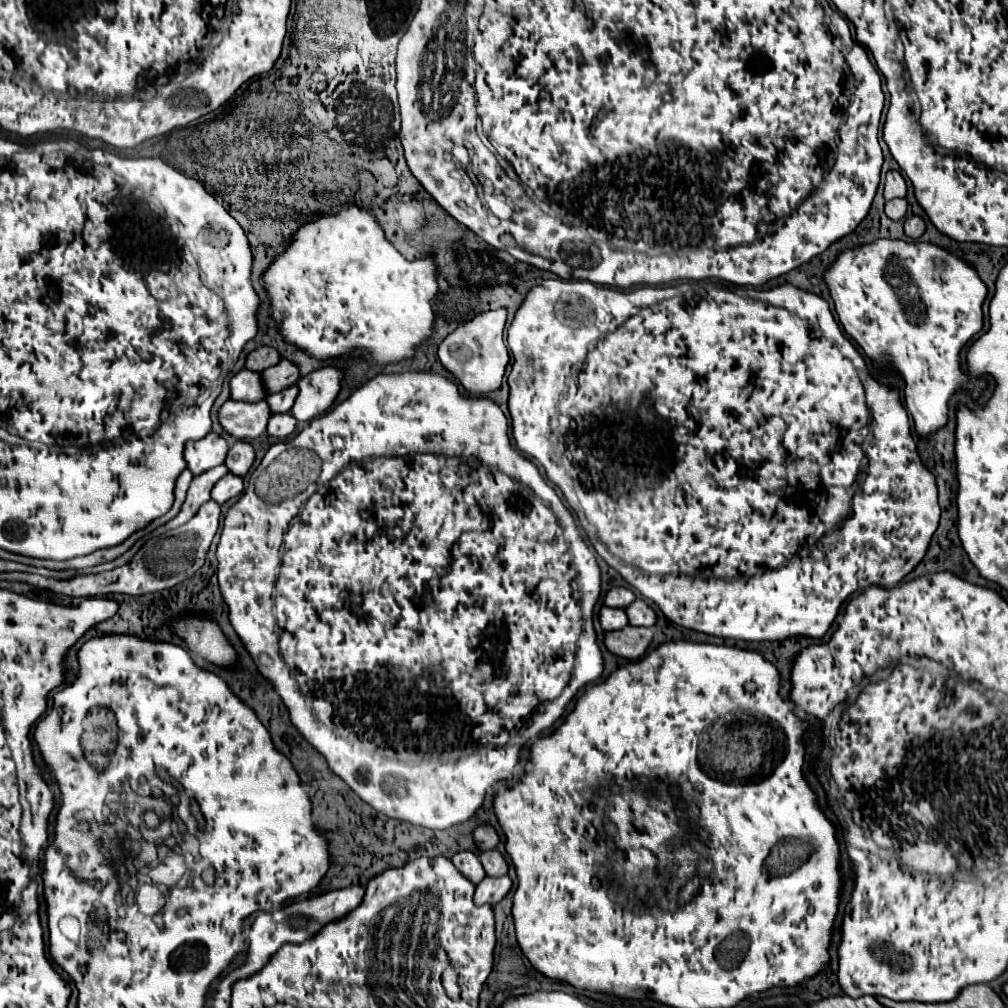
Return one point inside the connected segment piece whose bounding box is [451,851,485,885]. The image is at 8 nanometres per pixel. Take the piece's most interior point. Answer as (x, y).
(466, 862)

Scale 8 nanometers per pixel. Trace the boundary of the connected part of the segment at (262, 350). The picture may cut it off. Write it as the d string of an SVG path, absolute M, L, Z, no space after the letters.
M259 347L259 349L255 349L255 351L251 351L247 355L245 369L255 371L255 373L261 373L267 367L277 365L277 363L279 363L279 353L275 349L271 349L271 347Z

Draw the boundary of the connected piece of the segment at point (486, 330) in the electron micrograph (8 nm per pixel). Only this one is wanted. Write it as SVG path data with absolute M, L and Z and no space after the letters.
M505 309L479 313L471 321L467 321L465 325L461 325L453 333L449 333L439 345L441 365L471 395L485 395L485 393L497 391L501 387L501 379L503 379L505 367L509 363L509 353L507 353L507 347L503 341L505 321L507 321Z

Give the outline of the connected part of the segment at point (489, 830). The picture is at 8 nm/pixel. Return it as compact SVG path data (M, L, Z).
M481 825L481 827L477 827L477 829L473 831L473 839L475 839L479 851L495 849L497 843L499 843L499 835L497 835L497 831L495 831L493 827L489 827L489 825Z

